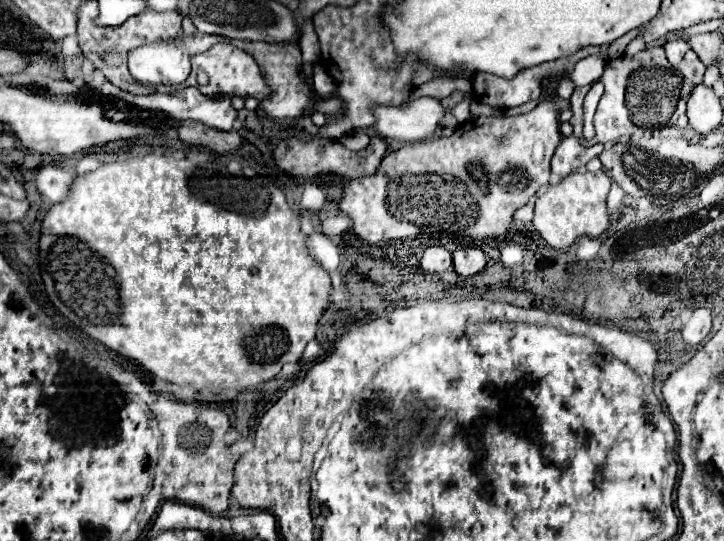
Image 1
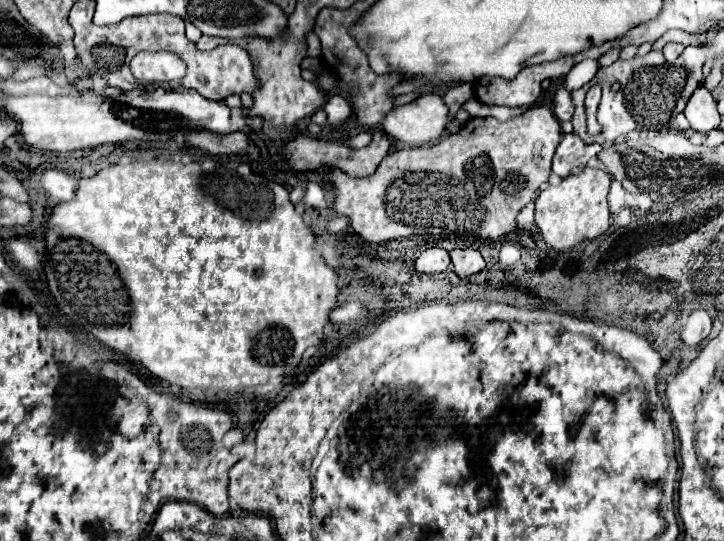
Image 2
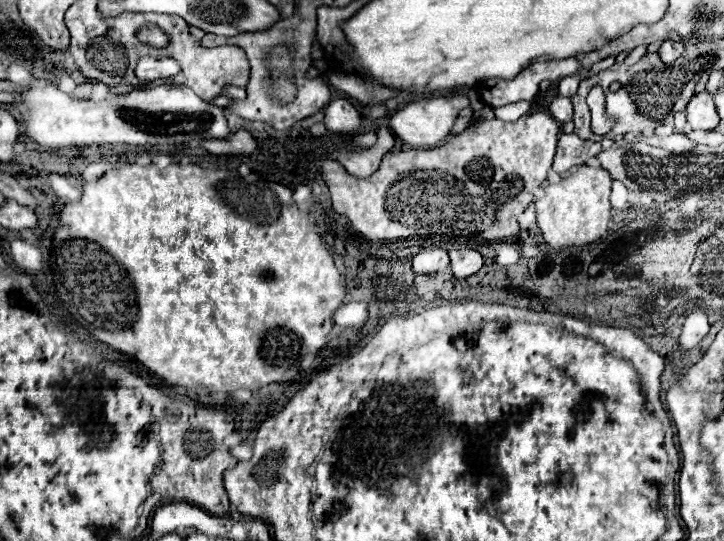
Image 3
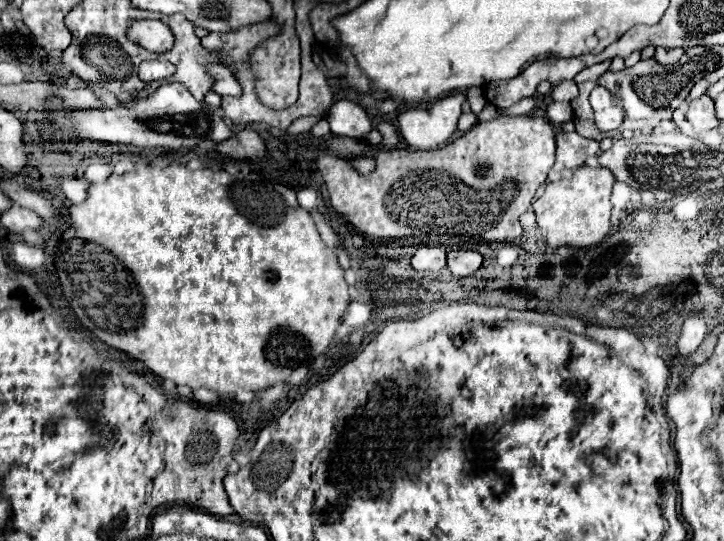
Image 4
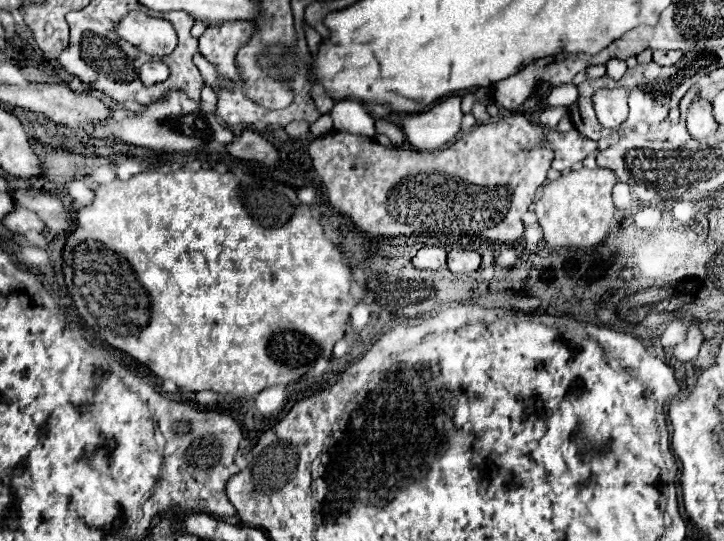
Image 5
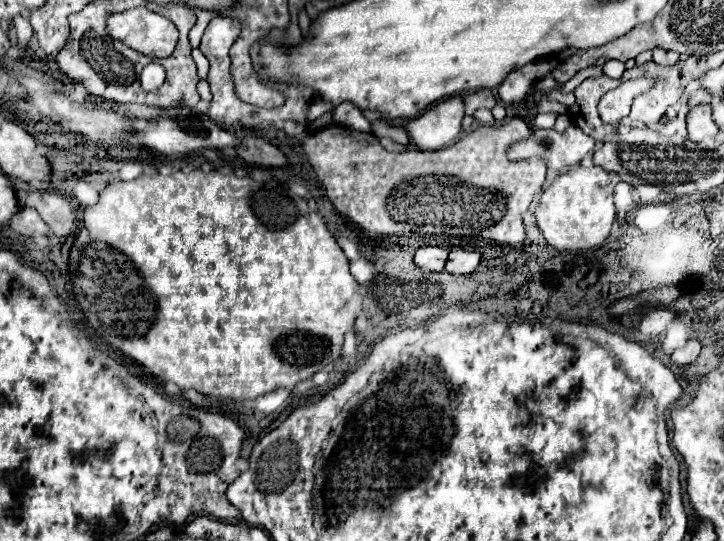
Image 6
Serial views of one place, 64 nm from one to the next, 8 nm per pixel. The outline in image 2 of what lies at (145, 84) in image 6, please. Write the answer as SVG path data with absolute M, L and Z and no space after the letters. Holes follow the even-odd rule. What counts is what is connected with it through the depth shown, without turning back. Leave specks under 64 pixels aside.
M140 52L132 60L132 74L144 82L168 82L186 74L186 65L172 52Z

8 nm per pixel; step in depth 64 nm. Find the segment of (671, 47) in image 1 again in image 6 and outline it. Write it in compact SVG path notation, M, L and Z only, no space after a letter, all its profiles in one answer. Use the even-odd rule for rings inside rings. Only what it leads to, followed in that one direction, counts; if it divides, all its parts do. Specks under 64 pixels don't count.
M654 50L654 62L660 66L672 66L678 62L678 54L676 52L668 52L668 50Z

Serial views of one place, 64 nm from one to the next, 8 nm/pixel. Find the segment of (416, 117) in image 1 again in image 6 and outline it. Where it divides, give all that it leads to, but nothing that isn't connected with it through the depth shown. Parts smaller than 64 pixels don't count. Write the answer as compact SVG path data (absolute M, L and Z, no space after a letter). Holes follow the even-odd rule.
M450 98L438 106L434 106L432 110L424 112L420 118L410 120L410 124L406 126L412 144L418 146L418 150L442 150L446 146L450 146L454 142L454 138L460 134L460 122L464 118L464 100L462 98Z

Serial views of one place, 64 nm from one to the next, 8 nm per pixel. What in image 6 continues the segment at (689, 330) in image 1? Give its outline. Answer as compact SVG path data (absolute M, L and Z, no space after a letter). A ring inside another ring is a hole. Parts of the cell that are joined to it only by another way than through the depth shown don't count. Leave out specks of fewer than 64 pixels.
M688 340L686 346L674 350L674 354L670 356L670 360L676 364L676 366L688 366L692 364L700 354L700 342L698 340Z

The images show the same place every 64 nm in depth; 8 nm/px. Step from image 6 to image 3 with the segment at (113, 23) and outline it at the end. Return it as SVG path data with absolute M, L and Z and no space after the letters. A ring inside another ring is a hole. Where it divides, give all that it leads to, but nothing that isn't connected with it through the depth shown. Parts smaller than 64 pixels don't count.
M144 26L142 30L138 30L138 40L146 42L148 46L162 48L162 46L168 46L170 38L162 30L158 30L158 26Z

